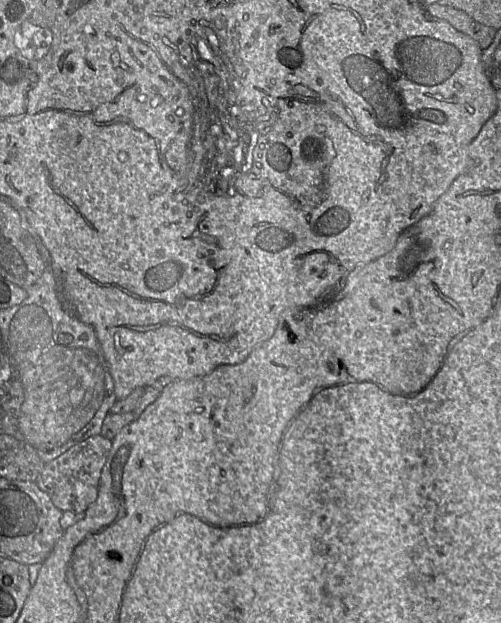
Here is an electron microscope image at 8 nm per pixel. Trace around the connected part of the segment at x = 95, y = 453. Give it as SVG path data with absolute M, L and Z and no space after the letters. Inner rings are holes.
M101 434L81 441L59 457L45 464L35 481L46 492L54 505L60 510L86 511L98 495L102 469L112 446L112 440Z

